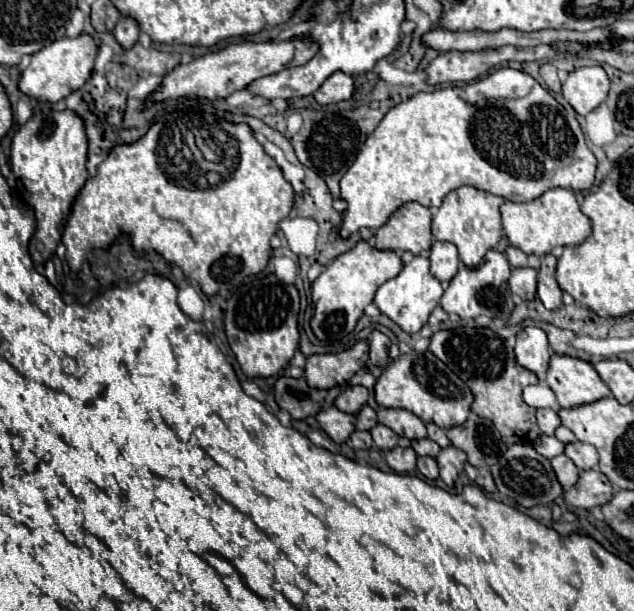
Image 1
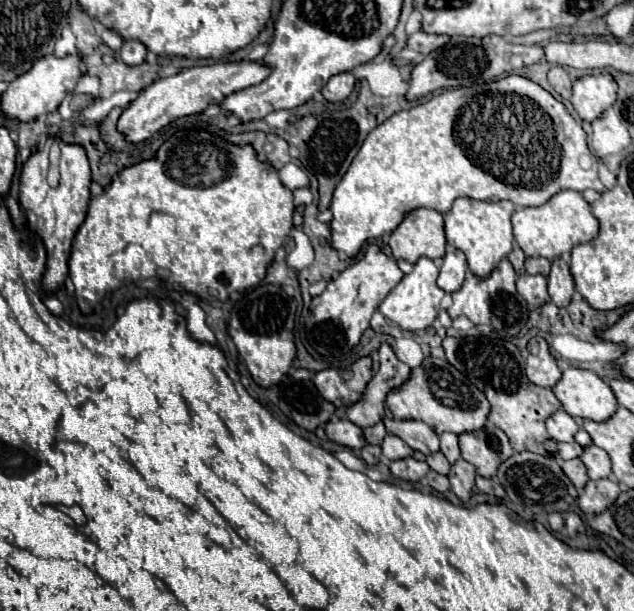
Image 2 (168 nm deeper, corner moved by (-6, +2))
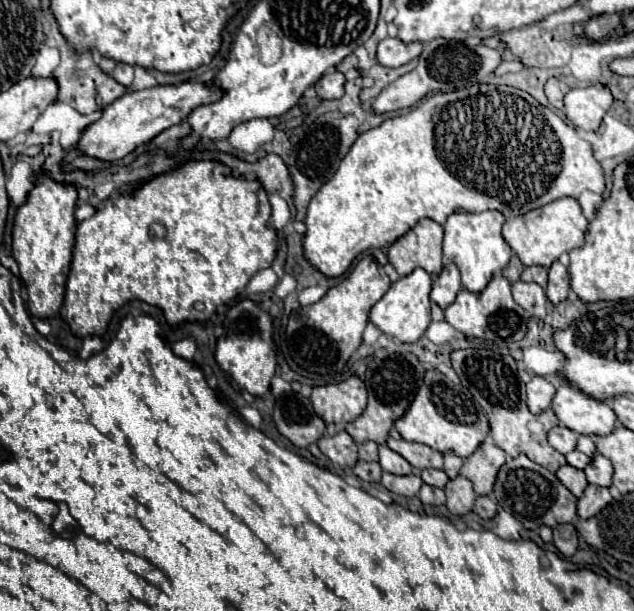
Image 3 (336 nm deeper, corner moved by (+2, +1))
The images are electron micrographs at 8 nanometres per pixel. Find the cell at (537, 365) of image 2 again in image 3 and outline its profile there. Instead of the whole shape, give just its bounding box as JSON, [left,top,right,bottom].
[526,376,556,412]

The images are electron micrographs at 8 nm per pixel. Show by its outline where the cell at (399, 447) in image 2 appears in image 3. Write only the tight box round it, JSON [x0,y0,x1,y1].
[378,444,412,474]

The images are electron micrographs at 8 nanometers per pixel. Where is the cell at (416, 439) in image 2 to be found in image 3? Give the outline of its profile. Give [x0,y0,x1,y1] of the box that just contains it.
[388,436,442,470]

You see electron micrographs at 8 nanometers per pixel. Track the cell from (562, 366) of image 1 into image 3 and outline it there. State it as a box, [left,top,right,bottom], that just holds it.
[552,382,616,436]

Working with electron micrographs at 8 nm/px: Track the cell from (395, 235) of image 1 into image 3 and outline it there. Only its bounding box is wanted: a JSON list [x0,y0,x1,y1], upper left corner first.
[388,218,444,276]

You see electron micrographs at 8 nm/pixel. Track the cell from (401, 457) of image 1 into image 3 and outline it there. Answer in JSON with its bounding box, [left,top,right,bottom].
[382,472,422,498]

